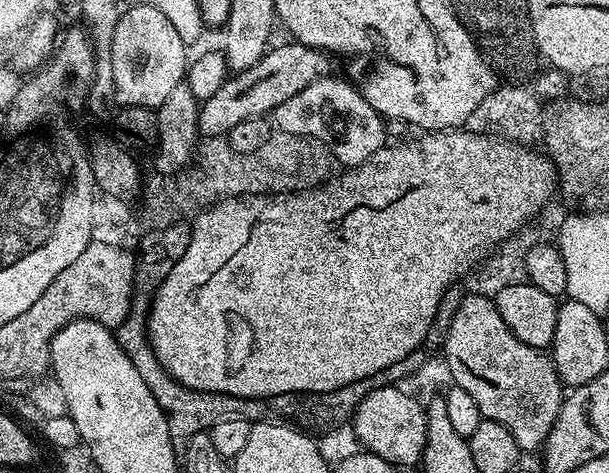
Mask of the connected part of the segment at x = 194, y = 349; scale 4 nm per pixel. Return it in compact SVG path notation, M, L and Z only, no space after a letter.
M459 129L423 133L418 137L419 140L408 138L377 149L377 153L361 161L361 165L340 170L340 175L339 172L332 174L321 187L290 195L241 196L235 198L235 207L231 207L229 198L223 211L215 211L215 219L203 219L203 223L215 223L215 227L191 231L191 240L181 261L177 261L163 283L158 284L155 300L146 312L147 337L164 369L189 389L270 401L277 395L296 395L302 391L321 393L360 383L389 369L389 365L397 365L405 356L416 354L435 323L443 294L459 278L471 275L473 268L492 252L502 248L510 240L507 238L517 234L538 211L542 212L557 191L556 167L551 160L534 146L524 146L514 138L497 135L494 139L478 139L465 136Z

